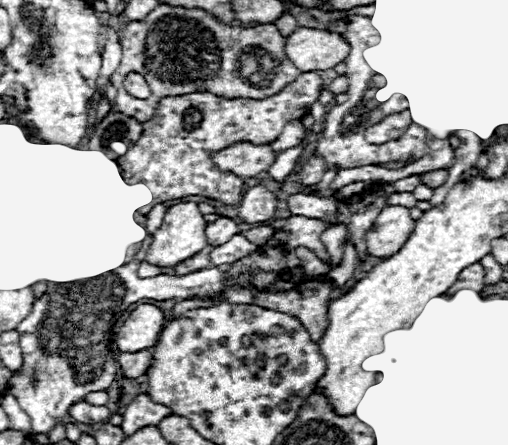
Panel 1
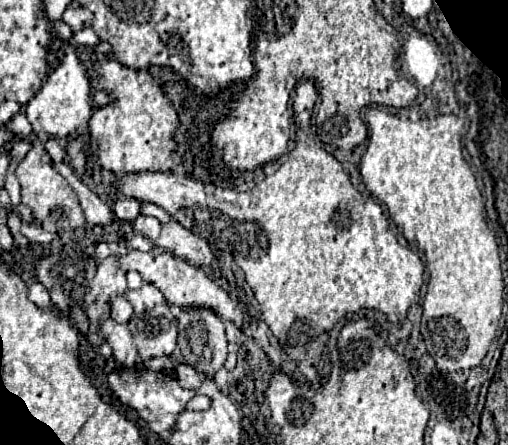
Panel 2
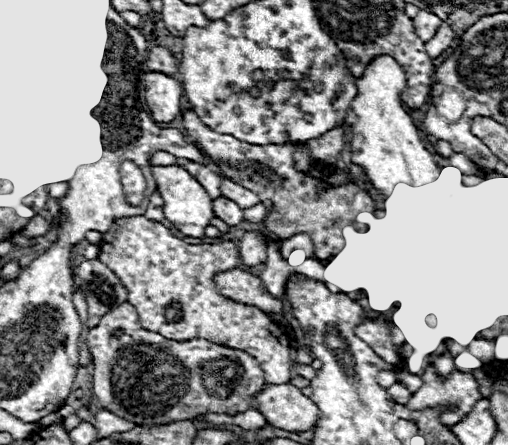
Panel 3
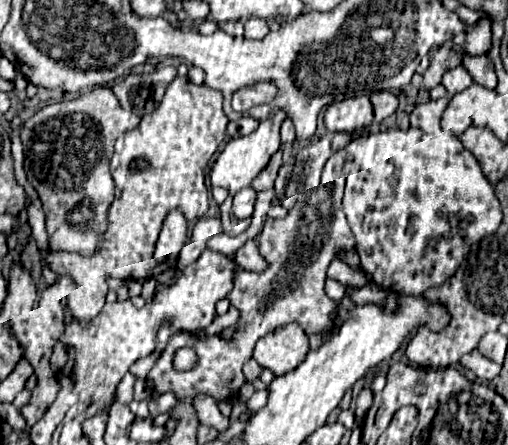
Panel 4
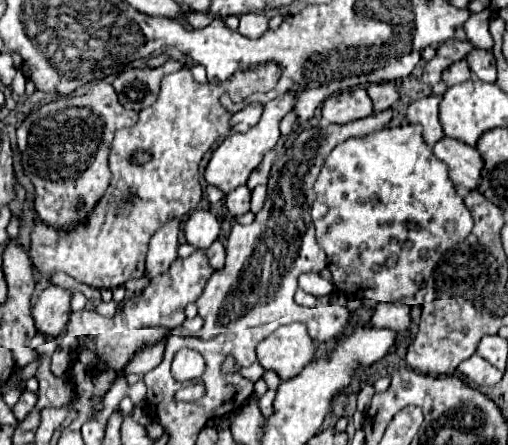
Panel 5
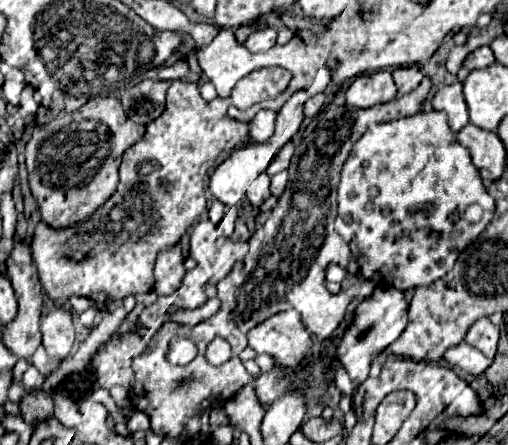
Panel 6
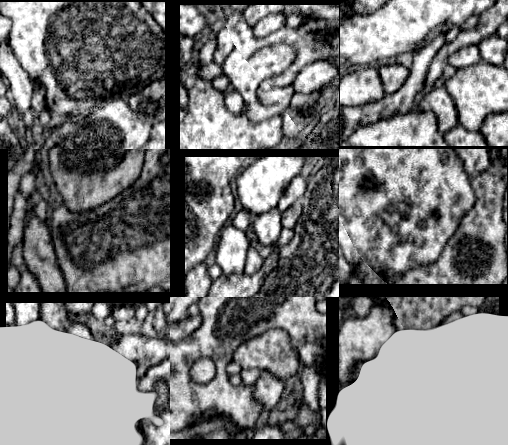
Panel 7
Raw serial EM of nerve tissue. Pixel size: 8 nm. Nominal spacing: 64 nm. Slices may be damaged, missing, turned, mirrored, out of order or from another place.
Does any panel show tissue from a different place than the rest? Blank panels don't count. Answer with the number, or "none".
2

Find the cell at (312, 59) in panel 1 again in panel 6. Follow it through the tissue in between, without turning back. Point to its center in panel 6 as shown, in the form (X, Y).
(57, 327)

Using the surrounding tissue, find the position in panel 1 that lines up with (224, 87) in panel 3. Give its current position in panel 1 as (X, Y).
(199, 351)

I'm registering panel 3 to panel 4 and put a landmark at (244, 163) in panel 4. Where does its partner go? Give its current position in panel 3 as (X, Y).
(190, 206)

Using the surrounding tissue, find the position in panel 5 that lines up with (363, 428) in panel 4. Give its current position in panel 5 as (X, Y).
(365, 433)

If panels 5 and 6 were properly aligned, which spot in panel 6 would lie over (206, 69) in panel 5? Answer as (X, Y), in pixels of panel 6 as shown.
(214, 81)

